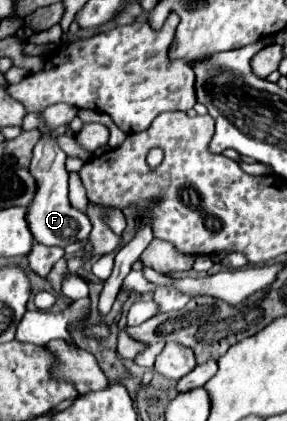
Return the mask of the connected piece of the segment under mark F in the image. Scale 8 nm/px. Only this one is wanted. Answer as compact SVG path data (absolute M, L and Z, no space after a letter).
M41 138L33 150L33 160L29 166L31 176L37 180L37 192L33 204L27 208L27 224L33 238L45 246L61 246L75 240L87 240L91 222L85 212L77 210L69 202L68 180L69 174L65 170L65 152L57 146L55 138Z

